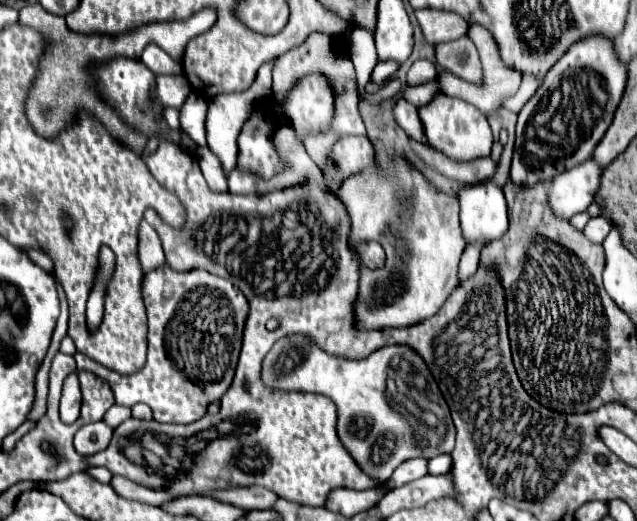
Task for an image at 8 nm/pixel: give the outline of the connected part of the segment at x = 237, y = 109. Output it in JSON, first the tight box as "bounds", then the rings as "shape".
{"bounds":[206,62,272,174],"shape":[[[266,62],[260,70],[258,70],[258,76],[254,80],[254,84],[246,90],[246,92],[240,92],[240,94],[220,94],[212,98],[208,102],[208,116],[206,119],[206,132],[208,132],[208,148],[220,158],[222,162],[222,168],[226,174],[232,172],[232,168],[236,168],[236,152],[238,152],[238,146],[236,146],[236,138],[238,138],[238,132],[242,128],[242,124],[246,122],[246,118],[250,116],[250,110],[252,106],[270,96],[272,94],[272,62]]]}

